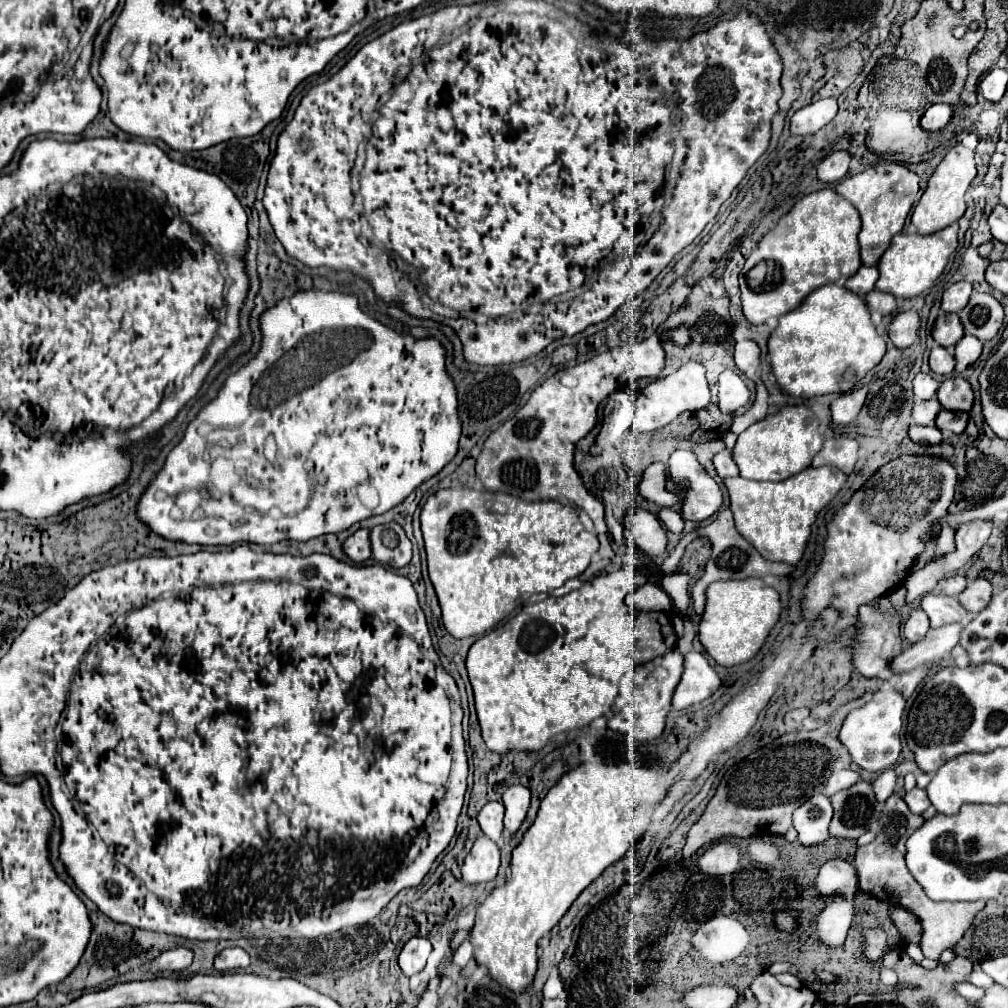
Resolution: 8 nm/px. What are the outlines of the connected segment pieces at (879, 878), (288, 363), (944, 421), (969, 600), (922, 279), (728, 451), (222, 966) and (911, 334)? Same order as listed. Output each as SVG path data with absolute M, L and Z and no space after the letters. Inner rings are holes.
M891 795L885 801L883 815L881 815L881 825L877 831L877 837L873 843L859 847L855 855L855 869L859 877L859 889L867 895L873 895L885 903L891 905L901 905L907 911L911 911L922 927L922 937L920 947L927 959L939 960L939 955L949 947L957 945L957 941L963 937L963 933L969 929L973 923L973 917L985 907L983 901L973 901L973 903L963 903L963 901L929 901L927 895L921 891L919 883L911 877L907 865L905 865L905 841L913 831L921 827L925 819L911 813L907 803L899 795Z
M307 289L307 291L299 291L299 293L295 293L295 295L291 295L291 297L285 297L285 299L279 299L273 307L269 307L269 309L265 309L263 313L261 313L261 317L259 317L259 329L261 329L261 349L257 351L257 355L253 357L253 359L249 359L239 371L235 371L235 373L231 373L227 379L225 379L225 383L223 383L223 387L219 389L219 393L217 393L217 397L213 399L213 401L209 401L197 415L195 415L195 419L187 425L187 429L185 429L185 437L179 441L179 445L175 445L173 447L173 451L167 455L167 459L165 459L165 463L163 463L163 467L157 471L157 475L149 481L149 485L145 487L145 491L143 491L143 495L139 497L139 501L137 501L137 507L135 507L135 513L137 513L137 519L143 523L143 525L149 525L149 529L155 533L155 535L159 535L159 537L163 537L163 539L167 539L167 541L173 541L173 543L177 543L177 541L181 541L181 543L187 543L187 545L233 545L233 543L257 543L257 545L273 545L273 543L279 543L279 541L309 541L309 539L315 539L315 537L321 537L321 535L327 535L327 533L341 533L341 531L347 531L351 525L355 525L355 523L359 523L359 521L363 521L363 519L369 519L369 517L373 517L373 515L381 515L381 513L385 513L385 511L391 511L393 507L397 507L399 503L403 503L419 485L423 485L427 479L431 479L431 477L435 477L445 465L449 465L451 463L451 459L457 455L457 449L459 449L459 439L461 439L461 419L459 419L459 415L457 415L457 407L459 407L459 403L457 403L457 387L455 387L455 383L453 383L453 377L447 373L447 367L445 367L445 347L441 345L441 341L439 339L435 339L435 337L425 337L425 339L415 339L415 337L411 337L411 335L405 335L405 333L397 333L395 329L391 329L391 327L387 327L387 325L383 325L381 321L377 321L377 319L373 319L371 315L367 315L361 307L359 307L359 299L357 299L357 295L355 293L341 293L341 291L323 291L323 289ZM267 437L273 437L275 439L275 443L277 443L277 453L279 453L279 457L291 457L291 453L301 453L301 465L297 467L297 471L293 473L293 479L295 477L299 477L299 483L309 483L307 485L307 497L303 497L303 489L299 489L299 497L283 497L283 501L281 501L281 505L277 505L279 507L279 517L273 517L273 515L259 515L259 513L249 513L249 511L245 511L245 507L243 505L239 505L239 503L235 503L231 497L229 497L229 493L219 493L219 491L209 491L209 487L205 489L205 469L209 469L209 465L217 459L217 457L225 457L225 459L231 459L231 461L235 461L235 465L247 465L251 471L263 471L263 477L265 477L265 471L275 471L273 467L271 467L271 463L265 459L265 455L263 455L263 447L265 447L265 441L267 441ZM359 485L371 485L373 489L377 489L377 493L379 493L379 505L375 507L375 509L369 509L369 507L365 507L363 503L361 503L361 499L359 499L359 493L357 493L357 489L359 489Z
M941 409L935 423L941 431L951 431L951 433L963 433L969 421L969 413L965 411L947 411Z
M975 579L967 585L967 589L959 595L959 603L969 613L979 613L991 601L991 583L987 579Z
M953 223L931 235L911 235L911 233L895 235L891 241L891 247L883 253L879 261L881 277L877 281L877 289L903 299L917 297L929 291L937 281L937 277L943 273L949 261L949 255L957 249L957 229L959 225Z
M727 433L727 435L723 437L725 449L713 457L715 471L717 471L717 475L719 475L721 479L725 479L725 477L737 477L737 475L739 475L739 469L737 469L737 465L735 465L735 461L733 461L735 439L737 439L737 437L735 437L733 433Z
M231 947L231 949L223 949L217 957L215 957L215 969L217 971L237 971L237 969L247 969L251 963L251 957L245 949L241 947Z
M903 311L897 313L889 325L889 339L895 347L905 349L917 339L919 331L919 317L915 311Z

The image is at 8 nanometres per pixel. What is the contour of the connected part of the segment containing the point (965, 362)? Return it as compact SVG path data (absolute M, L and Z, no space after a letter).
M965 335L961 343L955 345L955 373L965 371L969 365L973 365L981 355L981 341L973 335Z

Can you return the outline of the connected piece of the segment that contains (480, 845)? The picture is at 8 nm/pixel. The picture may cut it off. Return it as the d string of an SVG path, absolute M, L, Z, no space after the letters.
M481 835L473 843L469 855L465 857L465 863L461 867L461 875L463 875L461 881L469 885L493 881L497 877L499 865L501 865L499 847L485 835Z

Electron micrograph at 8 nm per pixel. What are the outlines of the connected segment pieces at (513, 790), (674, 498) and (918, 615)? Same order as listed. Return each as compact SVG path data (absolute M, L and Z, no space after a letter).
M521 783L511 785L505 791L505 831L507 833L513 835L521 827L529 809L529 801L531 801L531 791Z
M653 463L647 467L641 485L639 485L639 493L643 499L655 503L660 507L671 507L680 502L680 497L666 489L667 468L663 463Z
M913 609L905 621L905 627L903 627L903 633L907 637L909 643L917 643L925 637L925 633L929 631L929 619L925 615L923 609Z

